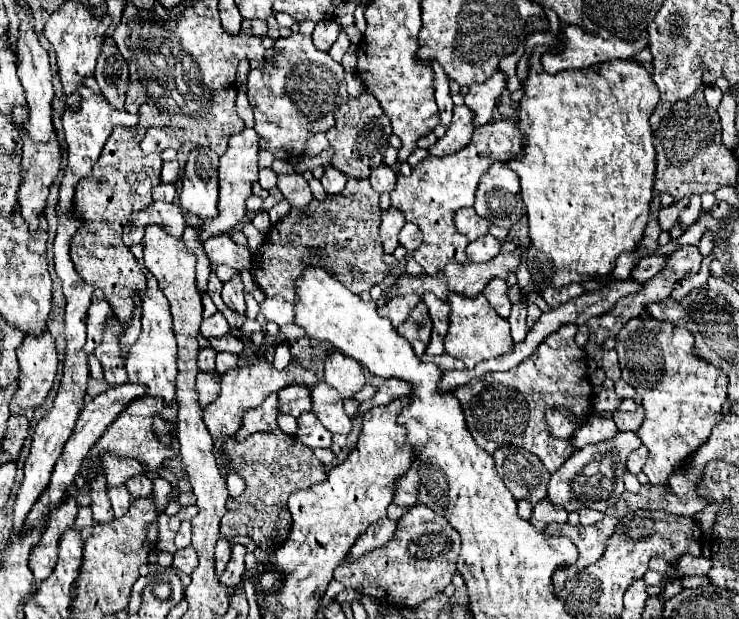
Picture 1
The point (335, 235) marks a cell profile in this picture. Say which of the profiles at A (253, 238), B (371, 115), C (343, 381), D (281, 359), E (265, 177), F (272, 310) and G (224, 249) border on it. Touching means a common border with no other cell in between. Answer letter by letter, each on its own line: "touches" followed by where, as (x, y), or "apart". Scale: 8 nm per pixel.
A: touches (260, 245)
B: touches (358, 178)
C: apart
D: apart
E: apart
F: touches (282, 298)
G: touches (251, 261)

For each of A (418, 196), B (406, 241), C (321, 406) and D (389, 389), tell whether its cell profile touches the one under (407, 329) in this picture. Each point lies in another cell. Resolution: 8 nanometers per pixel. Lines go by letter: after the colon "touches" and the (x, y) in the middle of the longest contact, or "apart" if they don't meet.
A: apart
B: apart
C: apart
D: apart

